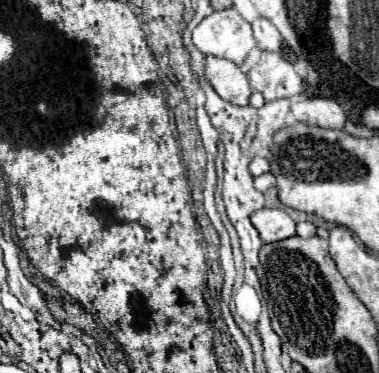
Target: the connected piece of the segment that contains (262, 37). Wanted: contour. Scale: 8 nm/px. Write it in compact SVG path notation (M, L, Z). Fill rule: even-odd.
M267 19L253 21L253 33L255 33L259 49L263 49L263 51L281 51L281 35Z

